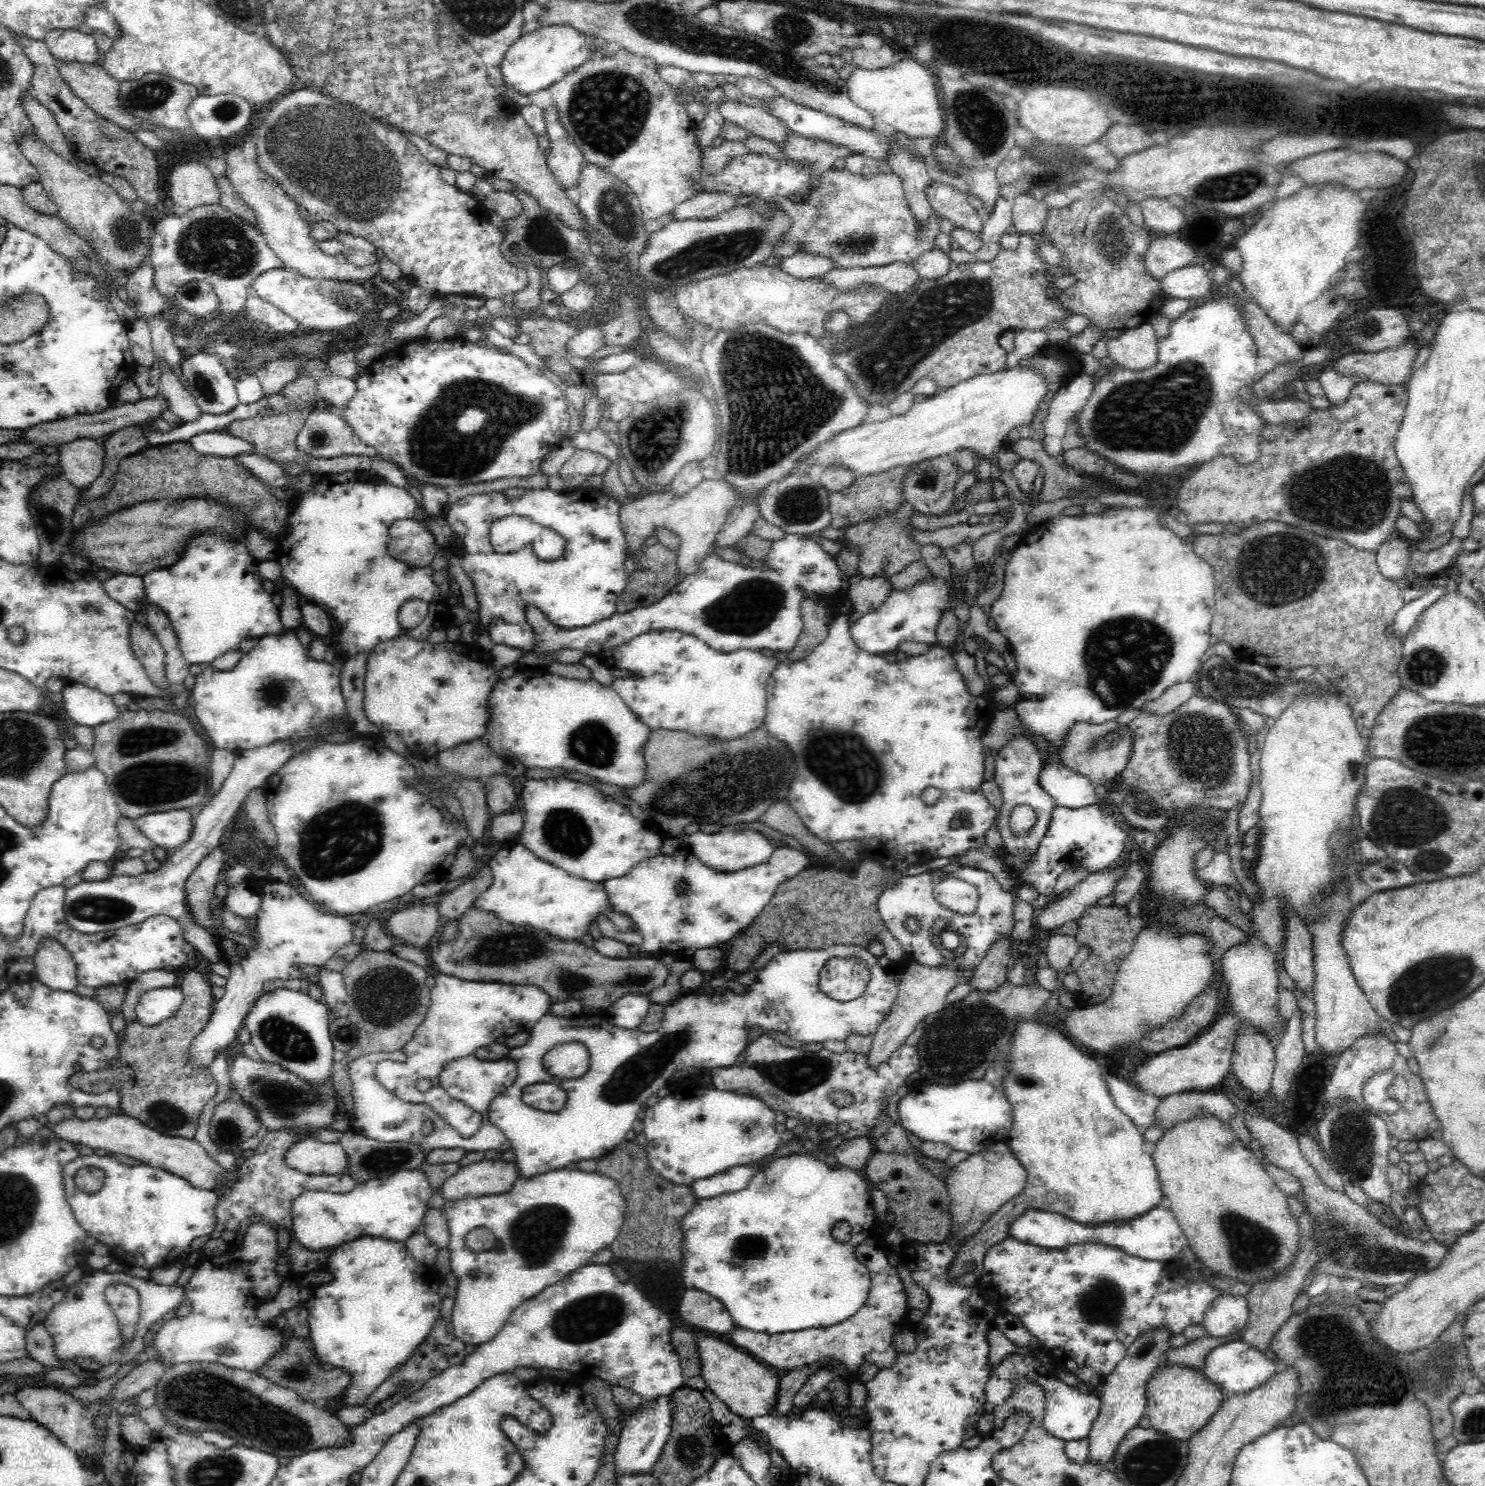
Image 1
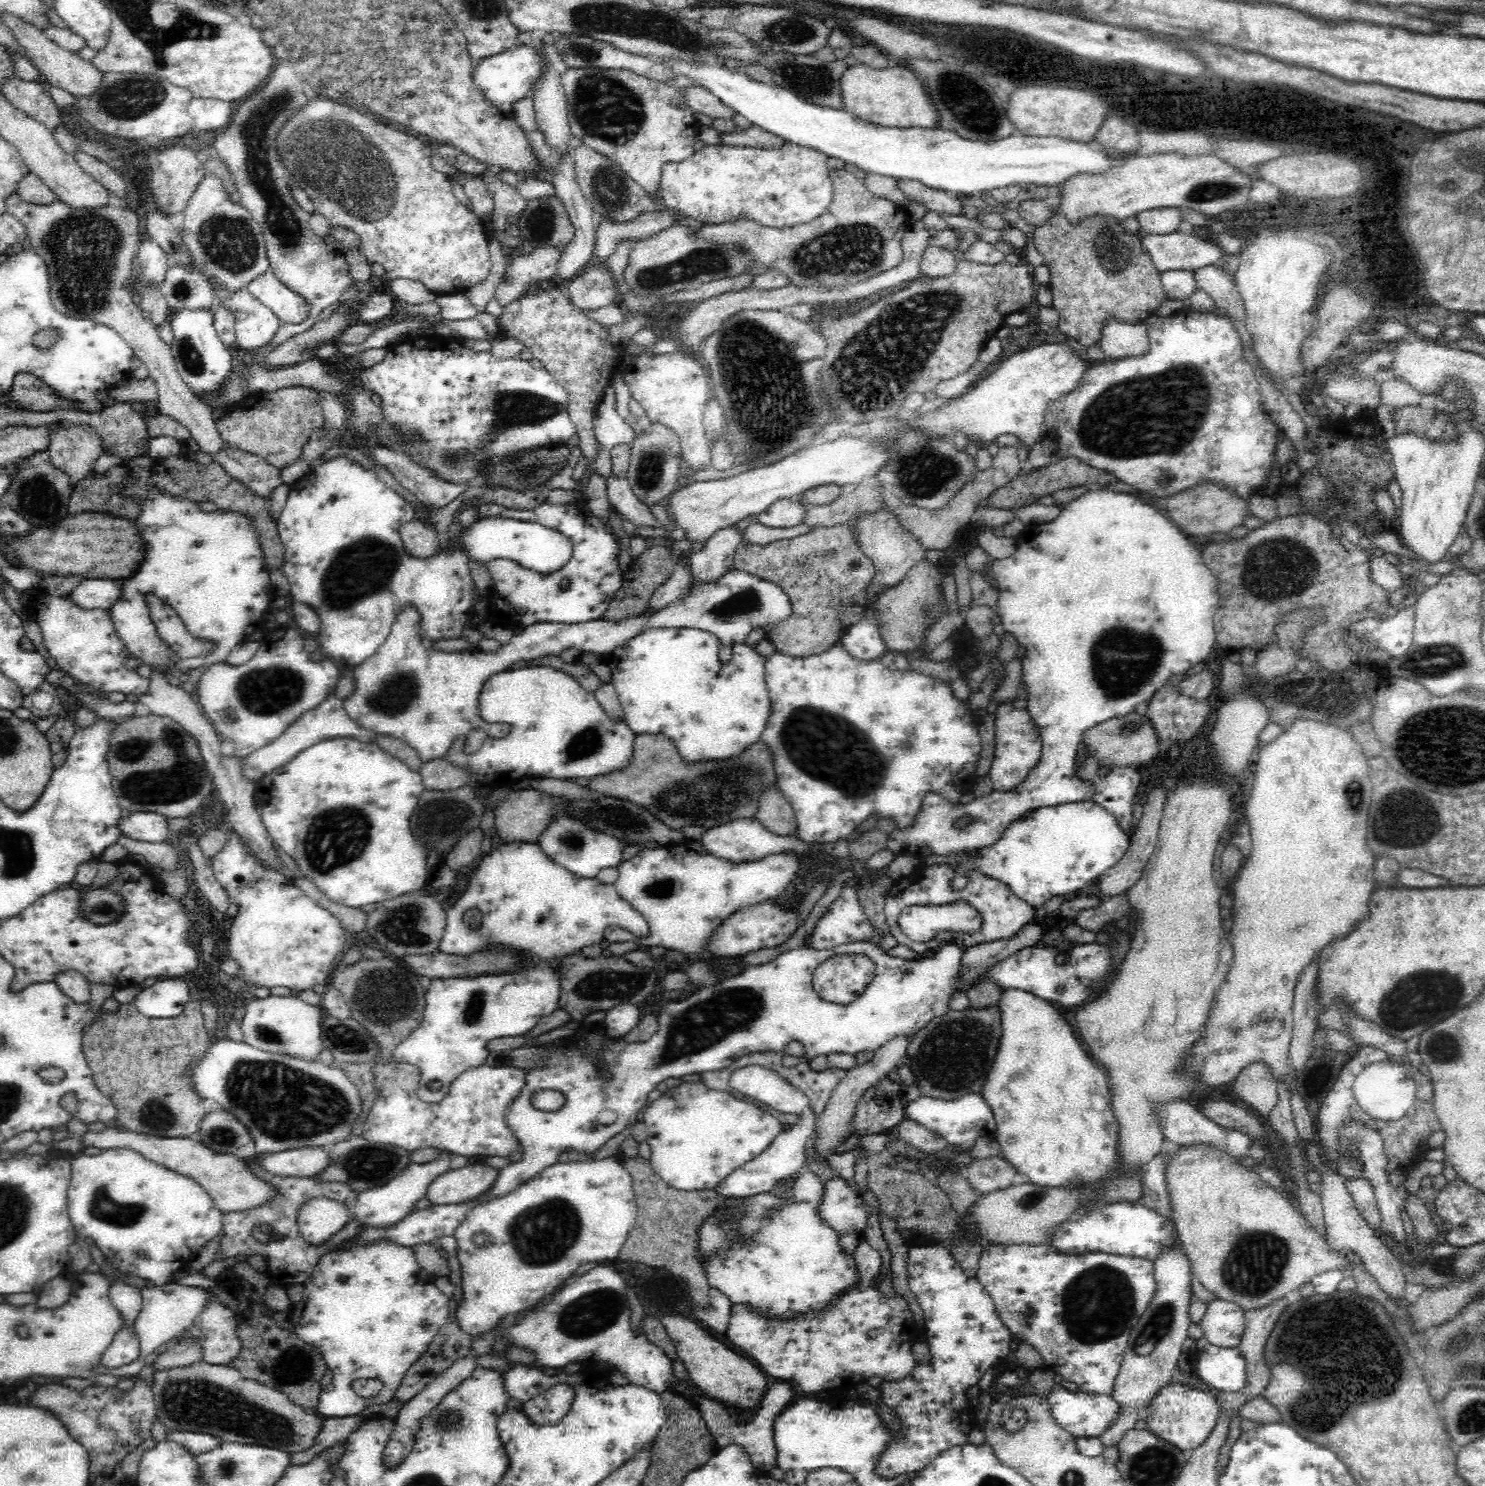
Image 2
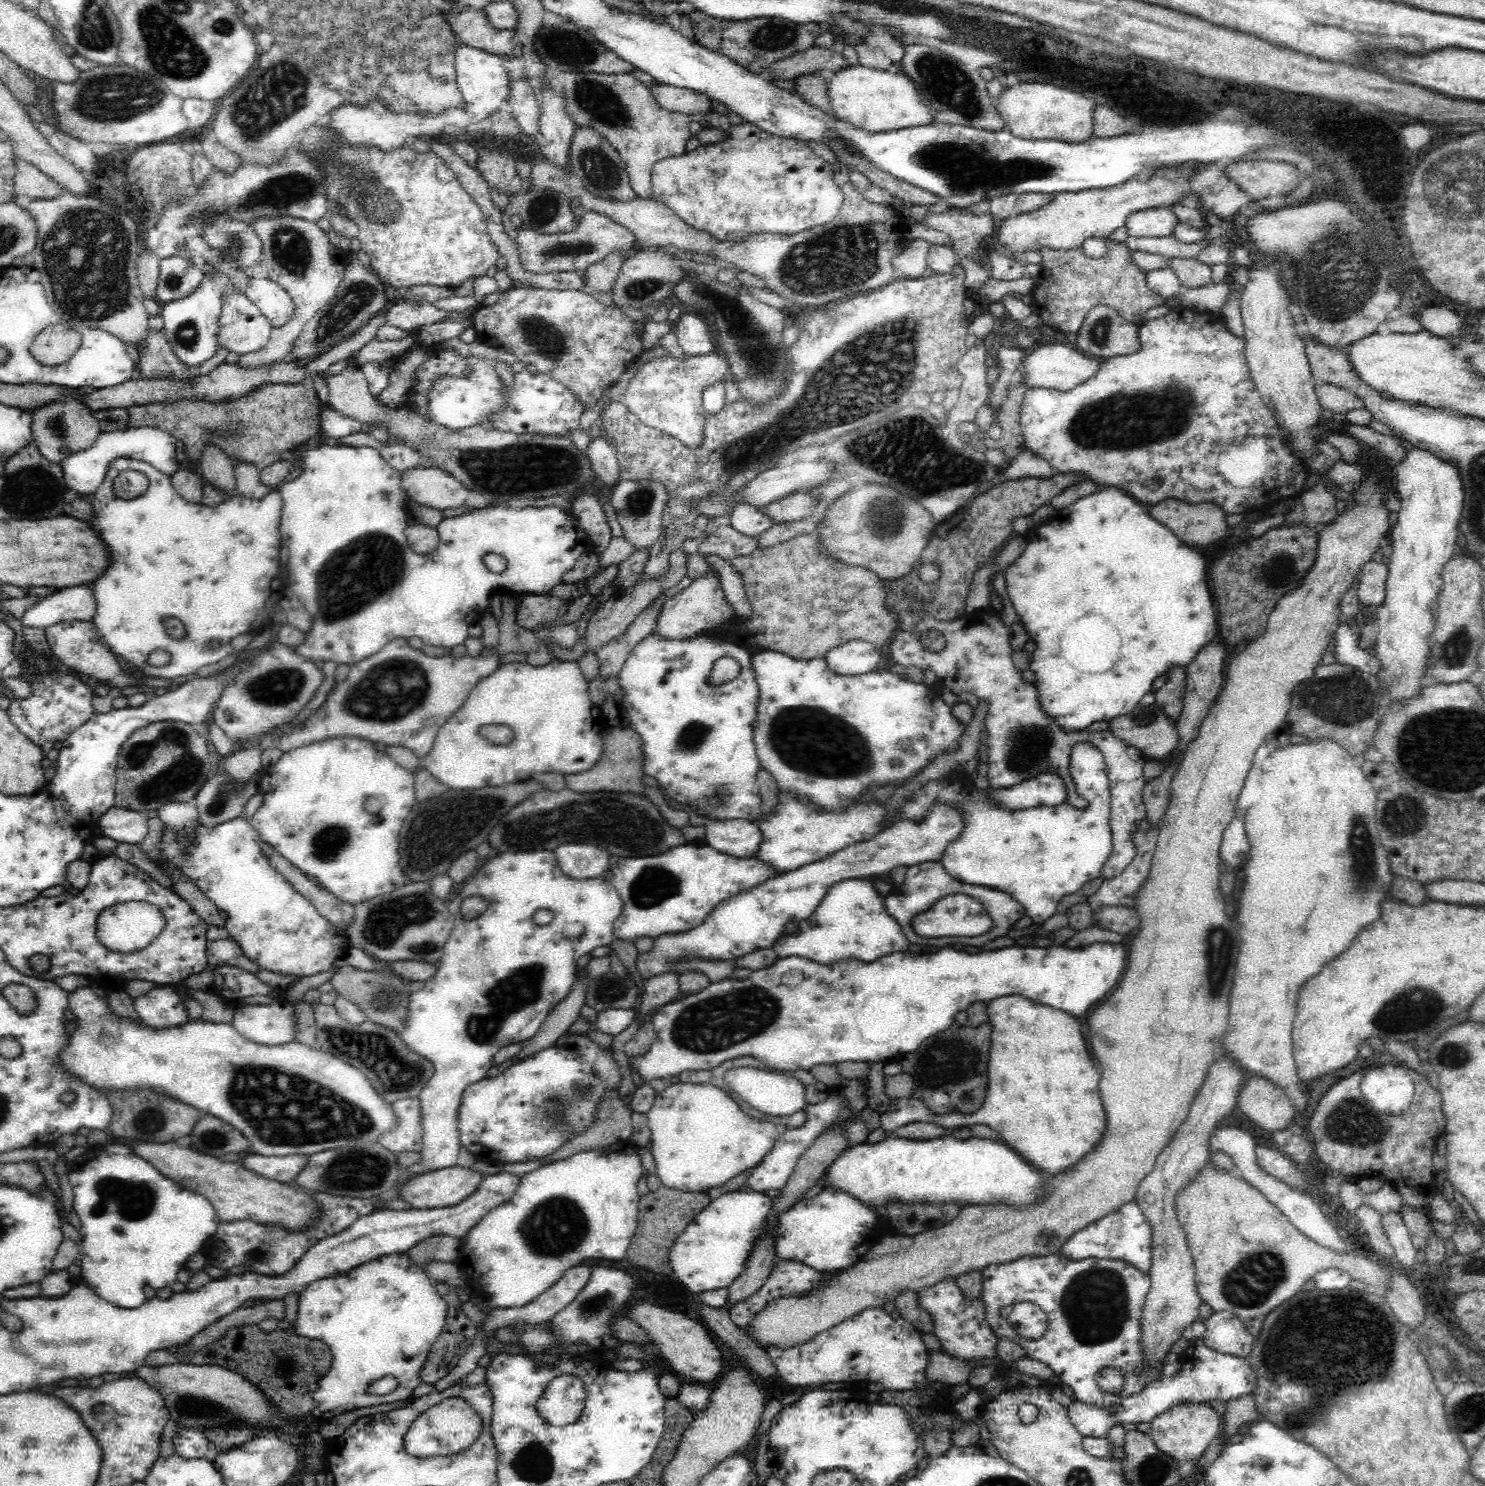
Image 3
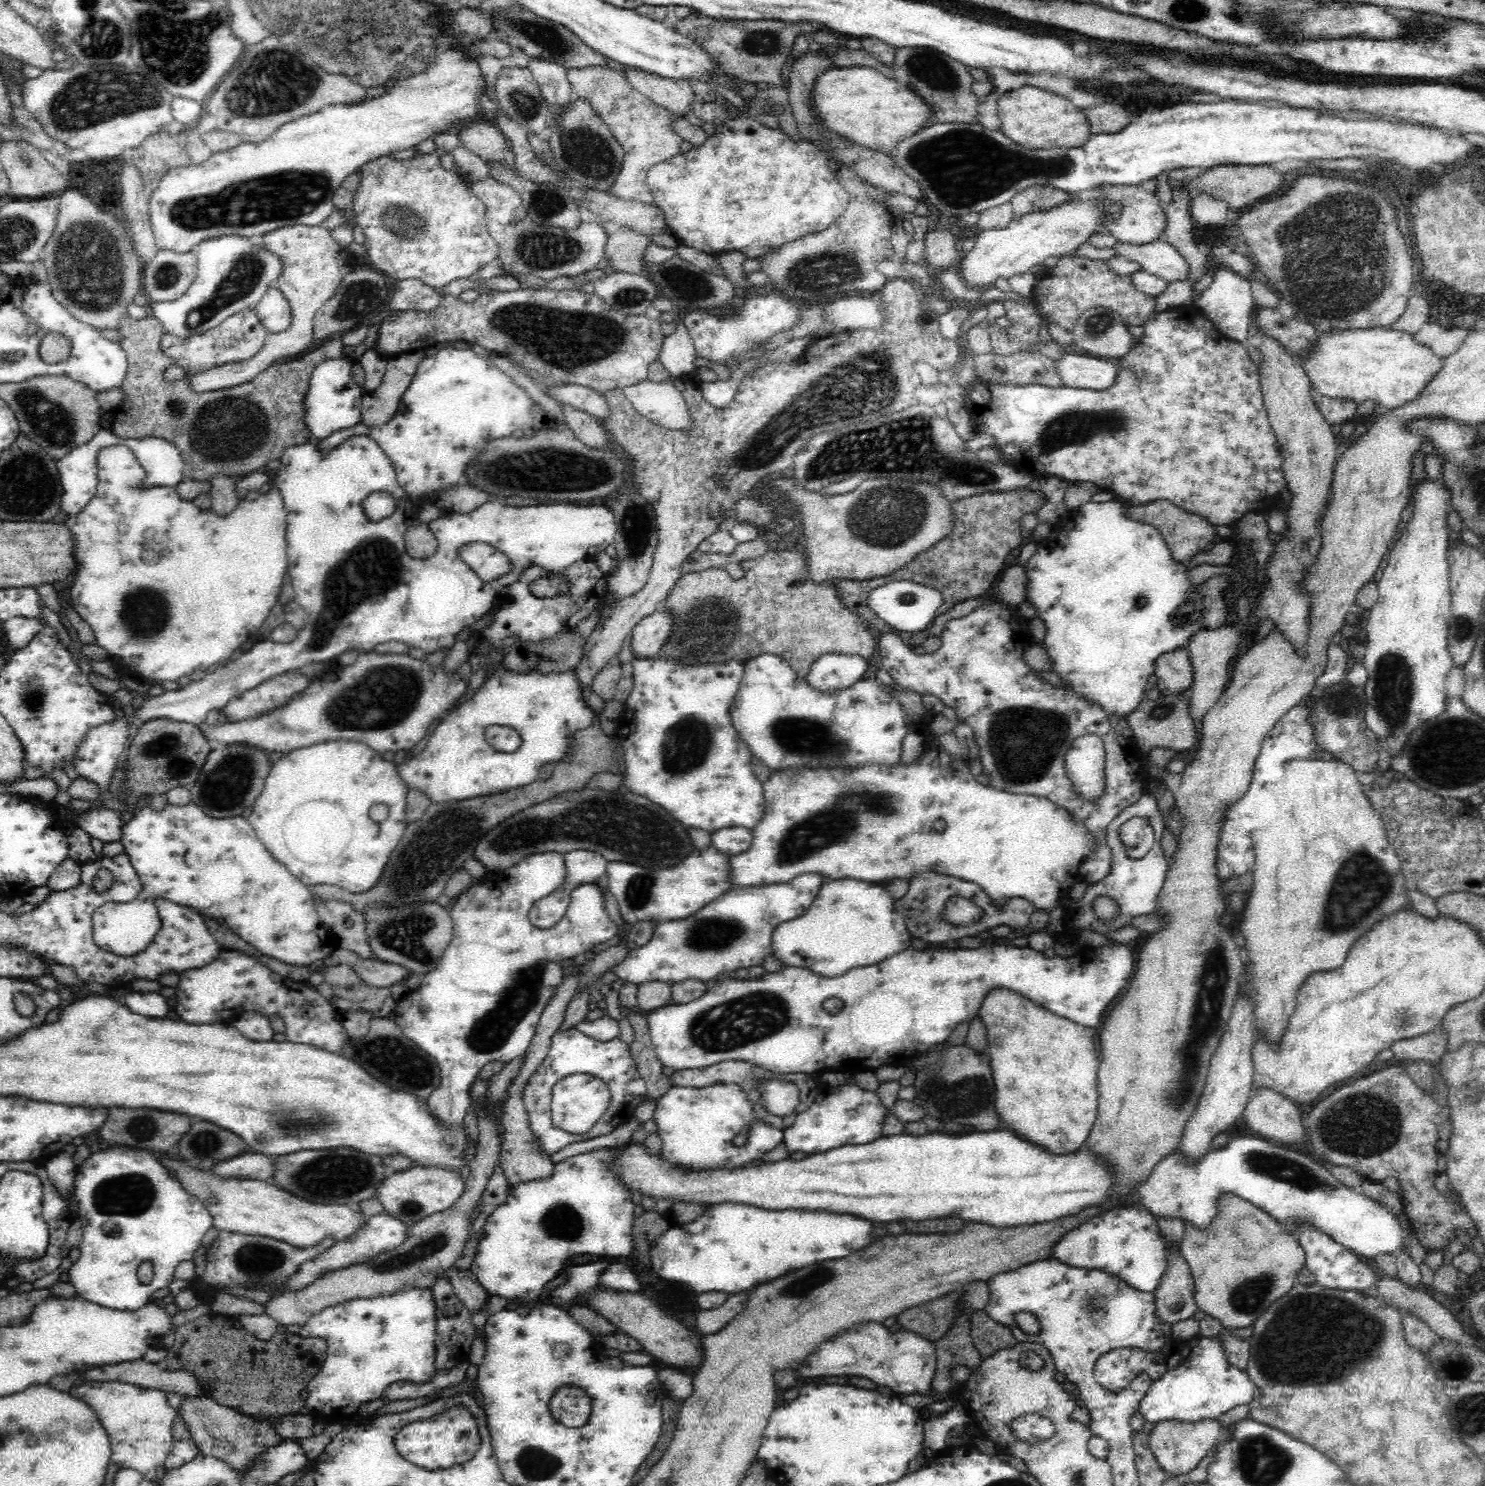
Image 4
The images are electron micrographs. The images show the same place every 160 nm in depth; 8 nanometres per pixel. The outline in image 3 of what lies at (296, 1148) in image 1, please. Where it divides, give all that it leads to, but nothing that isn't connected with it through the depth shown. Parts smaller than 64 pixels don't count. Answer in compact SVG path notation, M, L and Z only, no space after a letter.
M248 1151L238 1158L242 1160L242 1166L249 1171L259 1174L264 1178L287 1184L300 1172L300 1168L306 1164L306 1155L271 1157Z

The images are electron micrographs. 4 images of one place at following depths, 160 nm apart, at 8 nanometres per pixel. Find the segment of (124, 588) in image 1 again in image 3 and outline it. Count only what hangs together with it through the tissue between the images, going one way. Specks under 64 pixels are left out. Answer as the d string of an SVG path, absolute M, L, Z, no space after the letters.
M80 585L57 590L24 612L20 618L22 628L45 630L62 621L90 621L96 604L90 587Z

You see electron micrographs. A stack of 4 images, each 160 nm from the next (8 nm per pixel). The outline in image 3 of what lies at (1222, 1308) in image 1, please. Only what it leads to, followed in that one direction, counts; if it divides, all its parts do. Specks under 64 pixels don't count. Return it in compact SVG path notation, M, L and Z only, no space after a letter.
M1216 1312L1203 1320L1205 1331L1204 1345L1222 1354L1236 1355L1237 1358L1250 1358L1254 1336L1244 1327L1244 1322L1232 1312Z

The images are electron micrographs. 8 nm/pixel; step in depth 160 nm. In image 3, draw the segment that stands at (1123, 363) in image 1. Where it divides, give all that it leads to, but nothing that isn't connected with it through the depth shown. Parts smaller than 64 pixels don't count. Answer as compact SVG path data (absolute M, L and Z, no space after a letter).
M1111 306L1092 307L1076 334L1074 348L1087 356L1112 357L1135 354L1140 349L1139 330Z

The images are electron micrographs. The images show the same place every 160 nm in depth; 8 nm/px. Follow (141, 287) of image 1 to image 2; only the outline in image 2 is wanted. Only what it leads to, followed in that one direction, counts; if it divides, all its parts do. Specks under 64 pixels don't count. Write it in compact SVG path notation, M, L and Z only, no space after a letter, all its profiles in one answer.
M152 237L143 240L139 244L134 265L136 280L147 280L161 286L168 261L168 255Z

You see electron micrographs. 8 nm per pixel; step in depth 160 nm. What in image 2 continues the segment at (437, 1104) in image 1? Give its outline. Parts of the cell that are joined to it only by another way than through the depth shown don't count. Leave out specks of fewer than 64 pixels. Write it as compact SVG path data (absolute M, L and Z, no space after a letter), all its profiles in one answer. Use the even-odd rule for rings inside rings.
M514 842L498 846L494 852L482 856L480 866L468 877L468 887L460 898L445 913L444 938L440 942L443 954L469 957L481 951L501 948L515 950L518 968L504 970L503 974L483 973L476 976L456 976L431 981L424 994L426 1008L422 1012L422 1022L401 1042L393 1052L392 1059L397 1063L404 1062L417 1066L420 1070L417 1095L430 1104L439 1103L451 1089L454 1079L464 1071L486 1065L487 1049L491 1040L513 1036L522 1036L532 1030L541 1018L550 1016L559 1008L561 985L559 964L568 955L578 954L583 948L601 945L606 941L604 931L616 926L647 938L648 923L629 902L617 893L613 884L601 884L596 878L581 878L556 864L544 854L538 843ZM478 909L481 912L480 926L468 927L462 916L464 910ZM429 1082L440 1082L442 1090L431 1092Z

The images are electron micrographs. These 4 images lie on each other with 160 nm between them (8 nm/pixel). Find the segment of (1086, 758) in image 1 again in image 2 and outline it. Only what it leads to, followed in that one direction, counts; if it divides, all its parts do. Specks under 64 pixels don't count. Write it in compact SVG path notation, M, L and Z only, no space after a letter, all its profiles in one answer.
M1131 712L1122 717L1111 718L1085 730L1081 738L1086 742L1087 753L1096 758L1100 765L1140 766L1148 759L1156 758L1161 753L1153 725L1148 721L1147 713Z

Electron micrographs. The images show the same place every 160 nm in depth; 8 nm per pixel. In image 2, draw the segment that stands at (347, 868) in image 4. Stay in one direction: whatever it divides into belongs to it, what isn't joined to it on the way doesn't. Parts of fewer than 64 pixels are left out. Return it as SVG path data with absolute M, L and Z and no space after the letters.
M344 736L321 740L308 748L302 749L292 760L286 761L284 766L274 768L272 773L262 776L255 785L255 796L260 807L261 820L276 847L290 855L300 867L302 876L314 882L314 885L326 894L332 902L350 908L368 909L370 906L382 902L382 900L396 898L396 896L410 892L410 890L418 890L428 882L428 874L431 874L431 872L428 872L428 866L426 866L426 850L420 846L418 840L412 838L410 822L408 822L410 816L412 816L412 810L415 810L420 795L423 793L422 778L417 771L410 769L400 759L385 753L377 744L362 744L358 740Z

